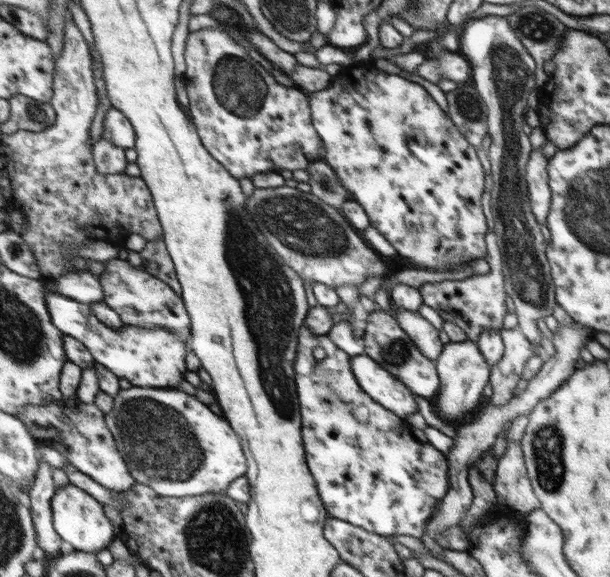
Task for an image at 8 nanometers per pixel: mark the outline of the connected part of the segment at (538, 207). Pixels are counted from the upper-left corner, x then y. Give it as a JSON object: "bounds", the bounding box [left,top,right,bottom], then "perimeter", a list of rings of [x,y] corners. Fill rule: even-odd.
{"bounds":[527,147,553,225],"perimeter":[[[541,147],[531,153],[527,165],[527,186],[530,193],[530,206],[541,225],[549,220],[550,206],[553,204],[553,191],[549,183],[549,159],[545,158]]]}

